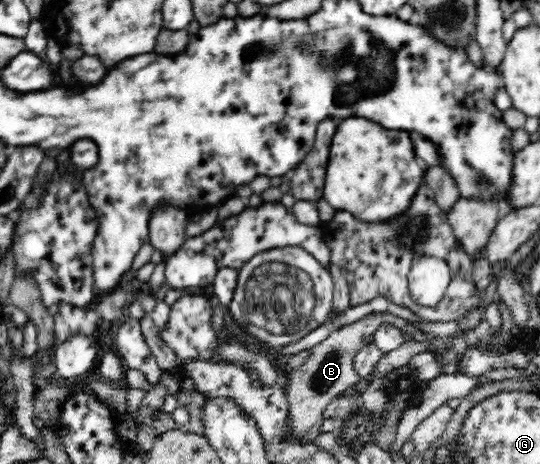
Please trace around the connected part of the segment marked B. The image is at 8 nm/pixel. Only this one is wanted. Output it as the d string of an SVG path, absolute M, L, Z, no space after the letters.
M387 312L386 315L369 315L353 322L341 329L333 332L327 340L313 347L313 356L309 356L301 366L292 370L288 383L285 386L285 397L287 397L287 424L283 438L279 441L295 441L295 443L313 443L321 433L320 428L325 419L324 412L327 406L335 397L339 397L347 392L353 385L361 380L353 371L354 357L362 348L363 336L371 336L379 328L381 322L387 322L397 326L405 336L411 335L411 341L423 342L428 337L423 331L410 324L407 319L398 317Z

